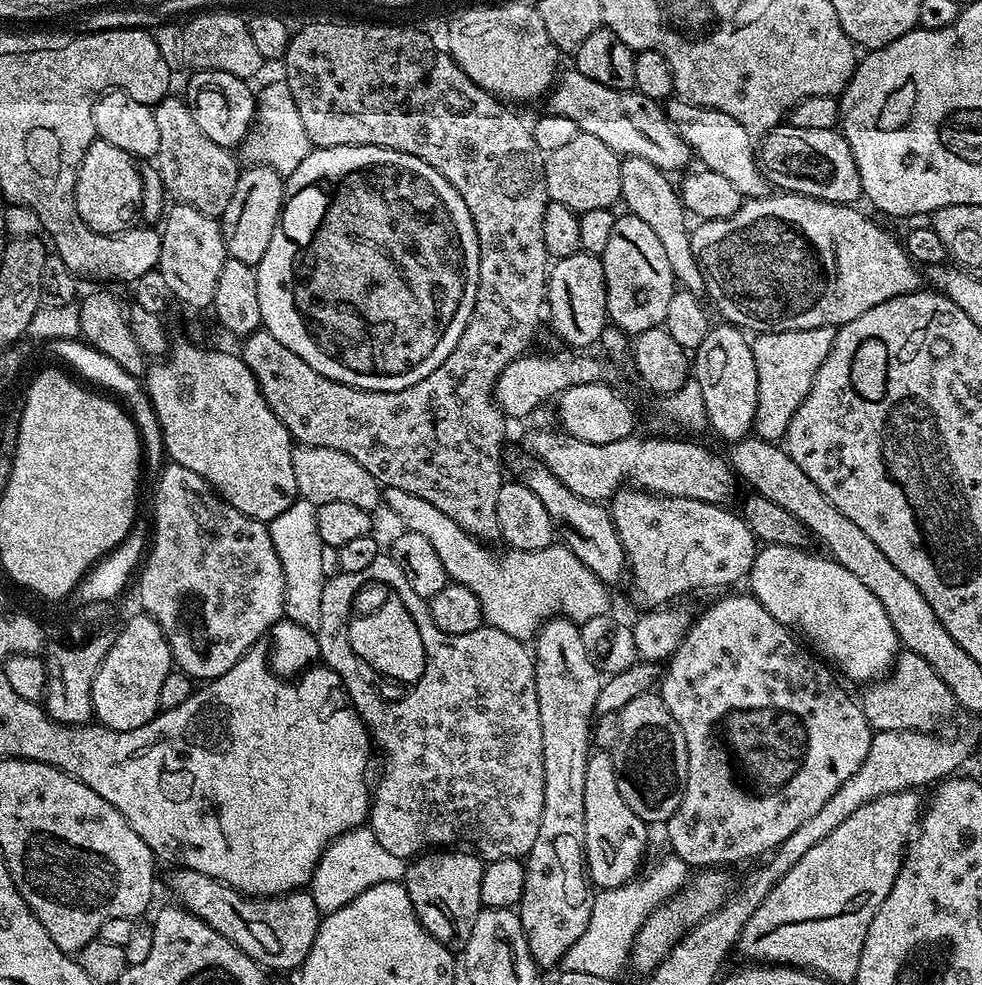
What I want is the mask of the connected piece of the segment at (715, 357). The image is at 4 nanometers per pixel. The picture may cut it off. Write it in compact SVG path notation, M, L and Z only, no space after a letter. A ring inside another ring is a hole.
M720 322L720 325L709 327L702 346L694 350L694 378L702 390L702 402L706 402L708 428L716 431L727 442L743 440L753 431L758 408L758 366L754 366L754 354L749 337L735 324Z

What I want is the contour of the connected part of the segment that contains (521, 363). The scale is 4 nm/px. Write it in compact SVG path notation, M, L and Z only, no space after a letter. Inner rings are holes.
M525 354L502 369L496 380L494 399L505 417L528 416L543 400L559 397L570 386L583 384L615 385L620 372L615 368L613 361L604 358L604 361L595 360L592 354L576 354L572 356L532 356Z

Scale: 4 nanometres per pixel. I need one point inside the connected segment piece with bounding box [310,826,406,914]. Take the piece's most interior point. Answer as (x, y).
(355, 861)

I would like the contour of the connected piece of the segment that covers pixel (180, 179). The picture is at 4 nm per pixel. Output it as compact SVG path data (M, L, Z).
M169 94L158 101L152 109L154 118L158 122L158 154L154 157L154 167L160 172L161 180L164 183L164 190L169 197L177 204L194 206L194 210L202 210L202 214L215 216L217 218L230 206L230 198L234 195L234 186L238 186L241 165L236 165L236 160L229 149L223 148L202 132L194 117L188 109L184 98L175 94Z

